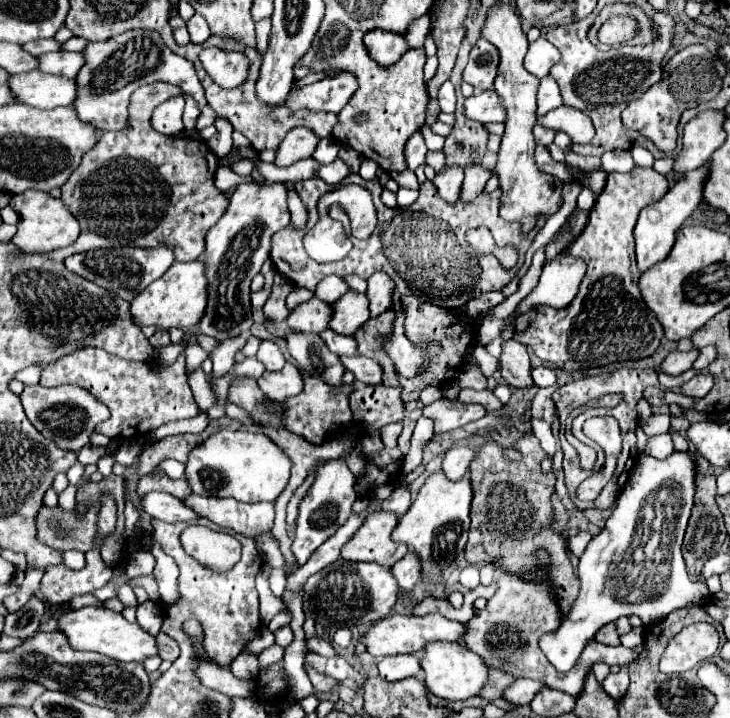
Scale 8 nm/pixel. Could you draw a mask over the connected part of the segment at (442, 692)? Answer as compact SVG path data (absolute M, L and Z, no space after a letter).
M430 641L424 645L424 653L420 659L420 665L426 673L424 683L428 691L440 699L448 701L466 701L484 687L488 679L488 667L486 663L472 651L468 651L462 643L450 643L450 641Z

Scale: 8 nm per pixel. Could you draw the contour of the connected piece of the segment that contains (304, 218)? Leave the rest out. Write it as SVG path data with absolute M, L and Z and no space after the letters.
M290 181L284 183L290 191L288 191L288 209L290 209L291 223L296 228L302 228L308 221L308 215L306 215L306 207L302 205L298 193L294 191L294 185Z

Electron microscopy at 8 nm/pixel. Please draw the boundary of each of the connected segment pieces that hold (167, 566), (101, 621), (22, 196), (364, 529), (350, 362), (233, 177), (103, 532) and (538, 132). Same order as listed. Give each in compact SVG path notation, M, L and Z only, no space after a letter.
M152 537L152 549L150 553L156 559L156 567L154 567L154 579L160 587L160 603L170 603L172 599L176 599L178 591L176 591L176 575L178 575L178 567L174 563L174 559L170 559L162 547L156 543L156 539Z
M98 607L68 609L58 615L58 629L66 635L68 643L76 651L94 651L116 661L144 661L146 657L158 655L156 639L148 635L138 623L128 623L120 613Z
M24 191L16 193L10 199L10 207L18 213L18 233L14 235L12 243L16 243L26 253L38 253L38 251L54 251L60 247L70 245L78 233L80 225L74 219L74 215L66 209L62 199L54 199L46 191Z
M376 511L368 515L362 527L342 547L340 557L348 561L366 561L378 563L382 567L392 567L408 553L408 547L390 539L396 523L398 515L388 515L386 511Z
M360 355L344 357L340 361L346 371L354 373L356 383L360 383L360 385L380 385L382 383L382 371L376 361L372 361L368 357L360 357Z
M218 167L216 171L216 187L222 191L222 193L228 193L230 189L234 189L238 183L242 183L244 179L240 175L236 175L232 169L226 169L226 167Z
M104 493L102 495L102 509L100 509L100 519L98 519L98 537L106 537L108 533L114 531L116 525L116 505L112 495Z
M534 125L534 141L536 141L536 145L550 145L552 141L554 141L554 131L552 129L544 129L544 127L540 127L540 125Z

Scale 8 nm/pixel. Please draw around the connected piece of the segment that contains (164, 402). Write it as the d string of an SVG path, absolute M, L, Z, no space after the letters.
M86 347L80 349L42 371L42 385L56 387L66 383L76 383L92 393L110 410L110 419L96 425L94 431L108 437L132 437L144 435L154 427L168 421L196 417L200 413L190 387L186 385L184 355L178 357L168 369L160 369L154 363L132 363L106 353L104 349Z

